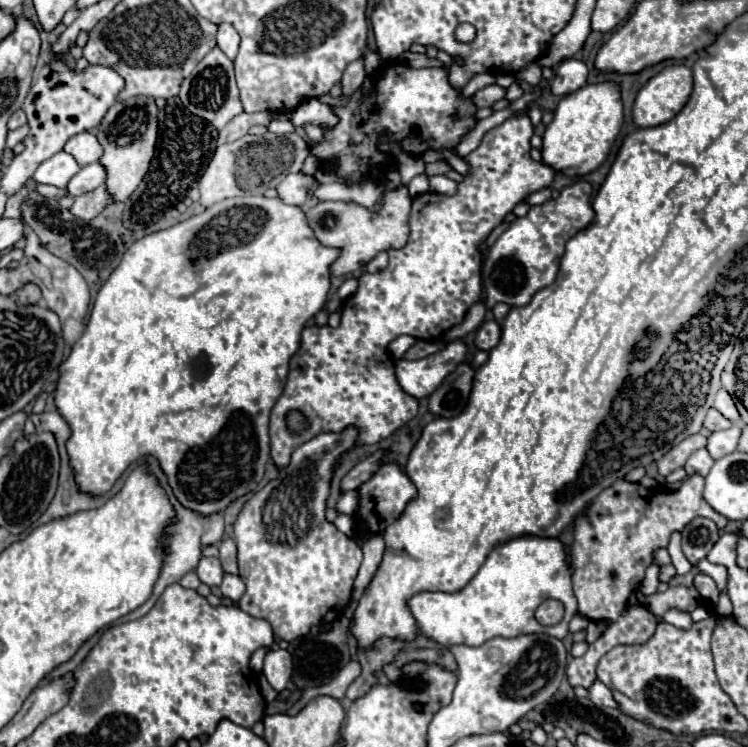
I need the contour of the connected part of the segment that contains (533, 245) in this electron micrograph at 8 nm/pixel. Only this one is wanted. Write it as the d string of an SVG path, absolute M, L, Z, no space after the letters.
M588 182L566 186L556 200L532 206L524 218L516 218L510 228L502 232L502 236L490 248L490 254L484 260L482 268L488 308L498 302L504 302L508 306L524 306L530 302L534 292L554 282L568 238L586 228L594 218L590 192L592 188Z

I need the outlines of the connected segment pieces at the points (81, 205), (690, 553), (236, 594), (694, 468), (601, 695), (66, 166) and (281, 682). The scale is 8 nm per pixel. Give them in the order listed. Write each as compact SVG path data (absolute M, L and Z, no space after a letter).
M98 186L96 190L90 190L82 196L78 196L74 200L74 206L70 208L70 212L82 220L90 220L96 214L102 212L102 208L108 204L108 196L106 196L106 188Z
M694 518L684 530L682 530L682 552L688 558L692 566L696 566L700 560L708 556L708 550L718 542L720 534L712 520L706 518Z
M224 574L224 580L220 584L220 590L226 598L230 598L232 602L238 602L246 590L244 582L240 576L234 576L234 574Z
M702 448L702 450L696 450L696 452L688 458L688 462L686 462L686 466L684 466L684 468L686 468L688 476L692 476L692 474L708 476L708 472L710 472L712 464L714 464L714 460L710 458L708 450L706 450L706 448Z
M596 680L592 686L590 686L590 700L596 704L596 706L608 706L608 708L618 708L618 702L614 700L612 696L612 690L608 690L608 686L604 686L600 680Z
M58 152L52 158L48 158L46 162L42 162L38 166L38 170L34 172L34 180L40 184L54 184L58 188L66 188L68 180L80 170L82 166L76 162L76 158L72 158L68 152Z
M272 650L264 658L264 676L274 690L284 690L292 674L292 658L286 650Z

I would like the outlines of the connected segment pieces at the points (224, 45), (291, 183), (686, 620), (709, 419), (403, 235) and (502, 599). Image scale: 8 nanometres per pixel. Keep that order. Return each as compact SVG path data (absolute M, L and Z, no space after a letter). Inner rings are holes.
M220 24L218 26L218 34L216 34L216 44L220 46L220 50L234 60L236 52L238 52L238 44L240 44L240 36L238 32L230 26L230 24Z
M288 174L288 176L276 186L276 192L278 192L278 198L280 198L284 204L302 206L304 202L308 202L310 190L312 190L314 186L316 186L316 180L314 180L314 178L308 178L308 176L302 176L302 174Z
M668 610L664 616L662 616L664 622L676 626L676 628L690 628L692 626L692 618L690 614L686 612L680 612L680 610Z
M710 408L710 410L708 410L708 414L706 414L706 420L704 420L704 426L706 426L710 432L714 432L714 430L730 428L730 426L732 426L732 422L730 422L728 418L724 418L718 410Z
M406 188L392 190L384 196L384 206L380 210L368 210L360 204L348 202L320 202L306 212L312 232L324 246L340 250L340 256L330 266L332 276L344 276L366 266L380 250L400 250L408 242L408 218L410 218L412 198Z
M522 536L496 546L464 590L456 594L422 592L412 596L408 606L420 632L442 646L482 646L496 636L516 638L520 634L564 638L568 634L568 624L576 614L576 598L572 594L570 568L566 566L562 542L558 538L536 536ZM546 598L562 600L564 604L564 618L556 626L542 626L534 618L534 610Z

